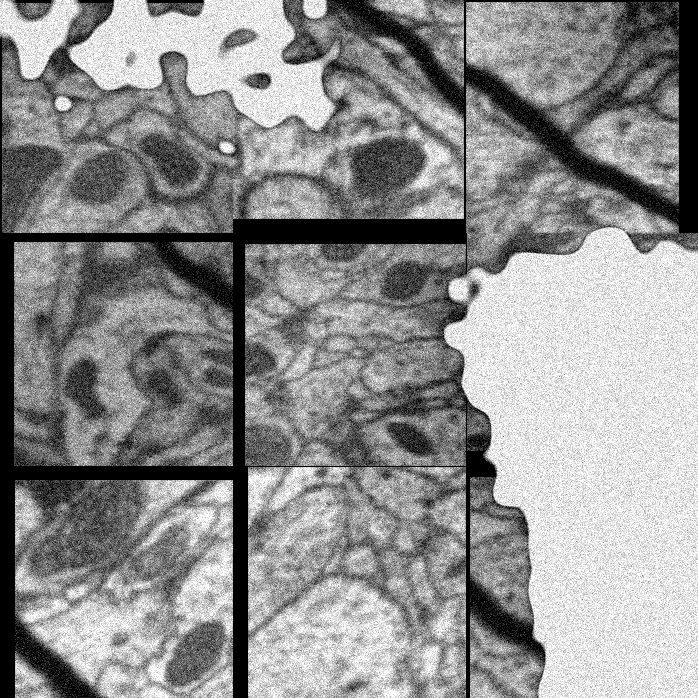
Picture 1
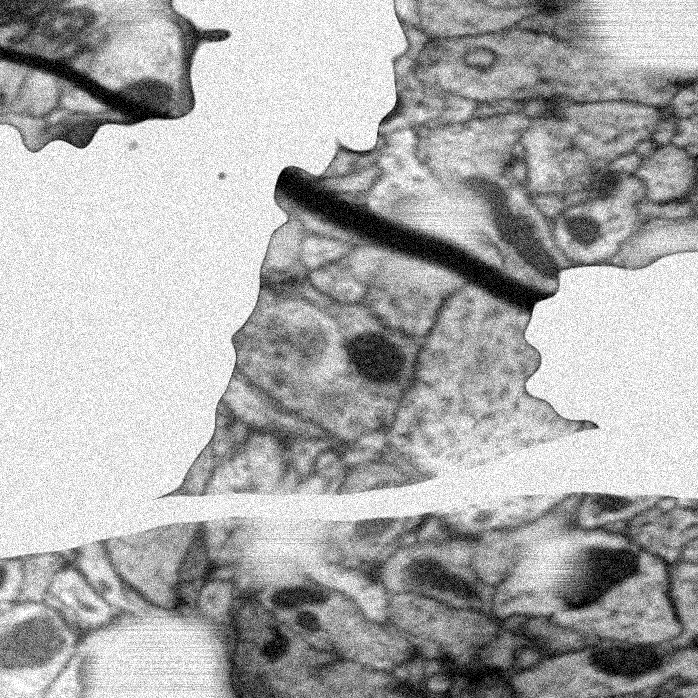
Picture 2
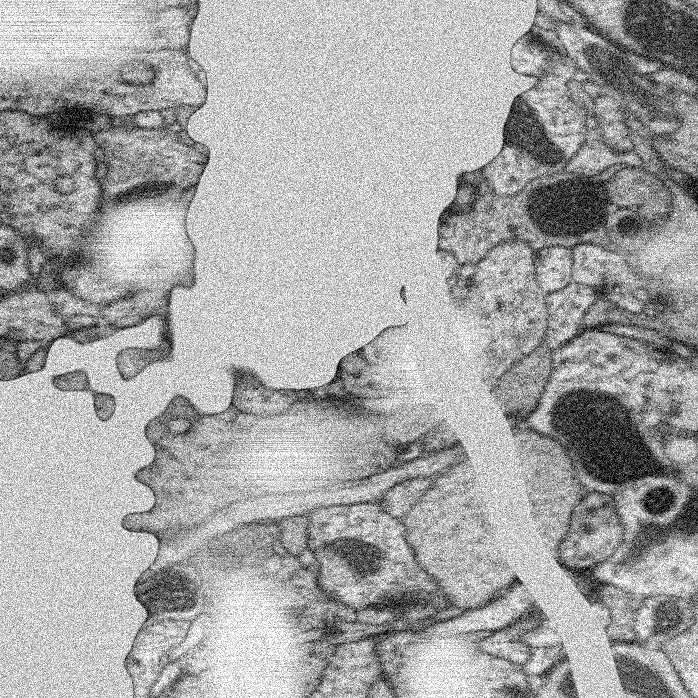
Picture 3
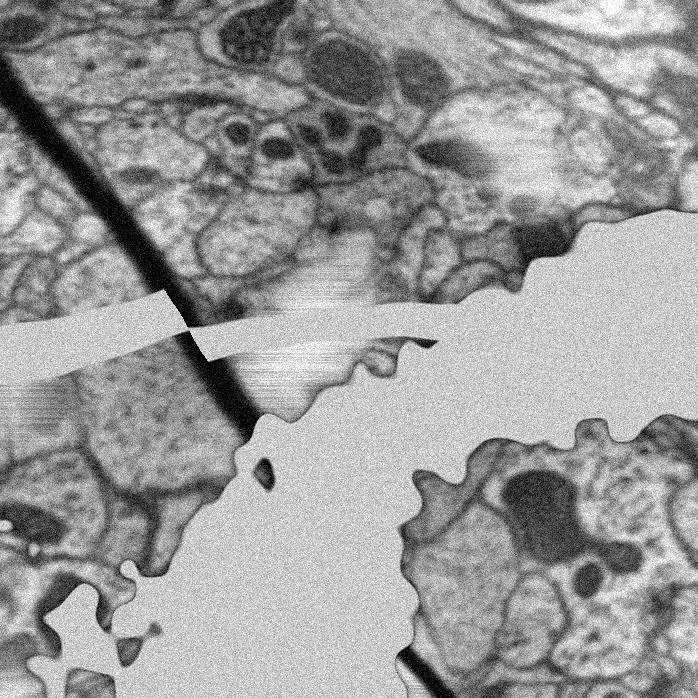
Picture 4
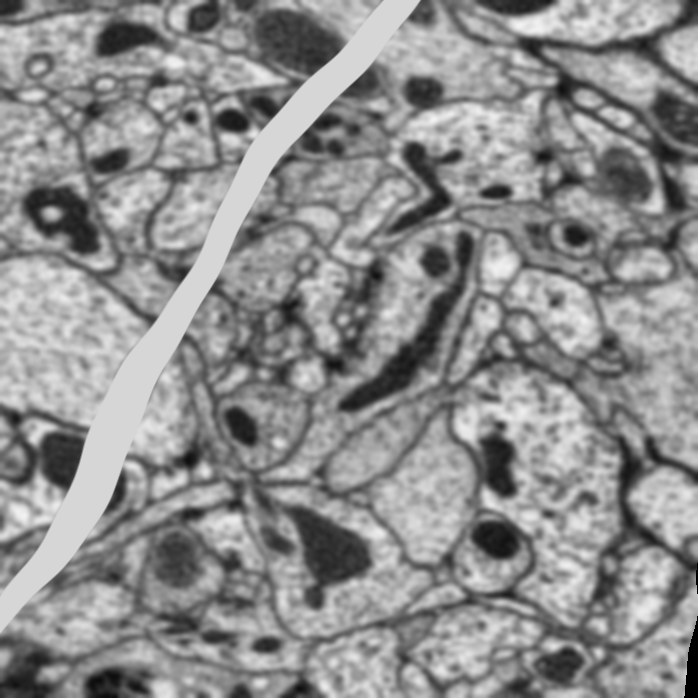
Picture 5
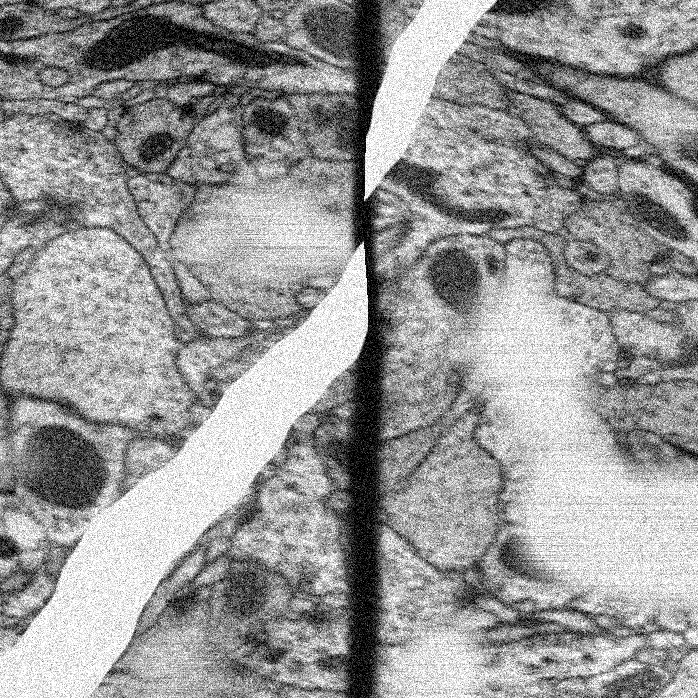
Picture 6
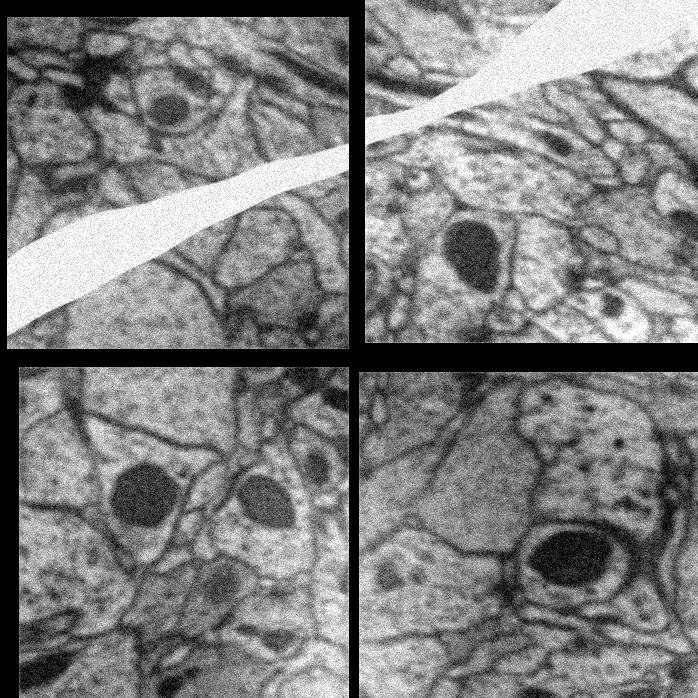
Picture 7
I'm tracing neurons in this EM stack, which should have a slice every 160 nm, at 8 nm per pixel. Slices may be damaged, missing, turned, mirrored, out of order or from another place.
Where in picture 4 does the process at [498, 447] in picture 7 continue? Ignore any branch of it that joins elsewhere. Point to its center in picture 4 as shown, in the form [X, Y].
[464, 580]

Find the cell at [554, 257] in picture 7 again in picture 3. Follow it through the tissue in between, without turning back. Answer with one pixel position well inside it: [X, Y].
[553, 270]

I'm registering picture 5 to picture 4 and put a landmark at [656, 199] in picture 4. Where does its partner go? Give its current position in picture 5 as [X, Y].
[631, 187]

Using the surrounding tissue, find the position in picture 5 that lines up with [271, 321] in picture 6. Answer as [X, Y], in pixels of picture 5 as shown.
[270, 306]

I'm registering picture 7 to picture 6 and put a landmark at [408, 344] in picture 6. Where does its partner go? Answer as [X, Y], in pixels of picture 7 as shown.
[428, 311]

